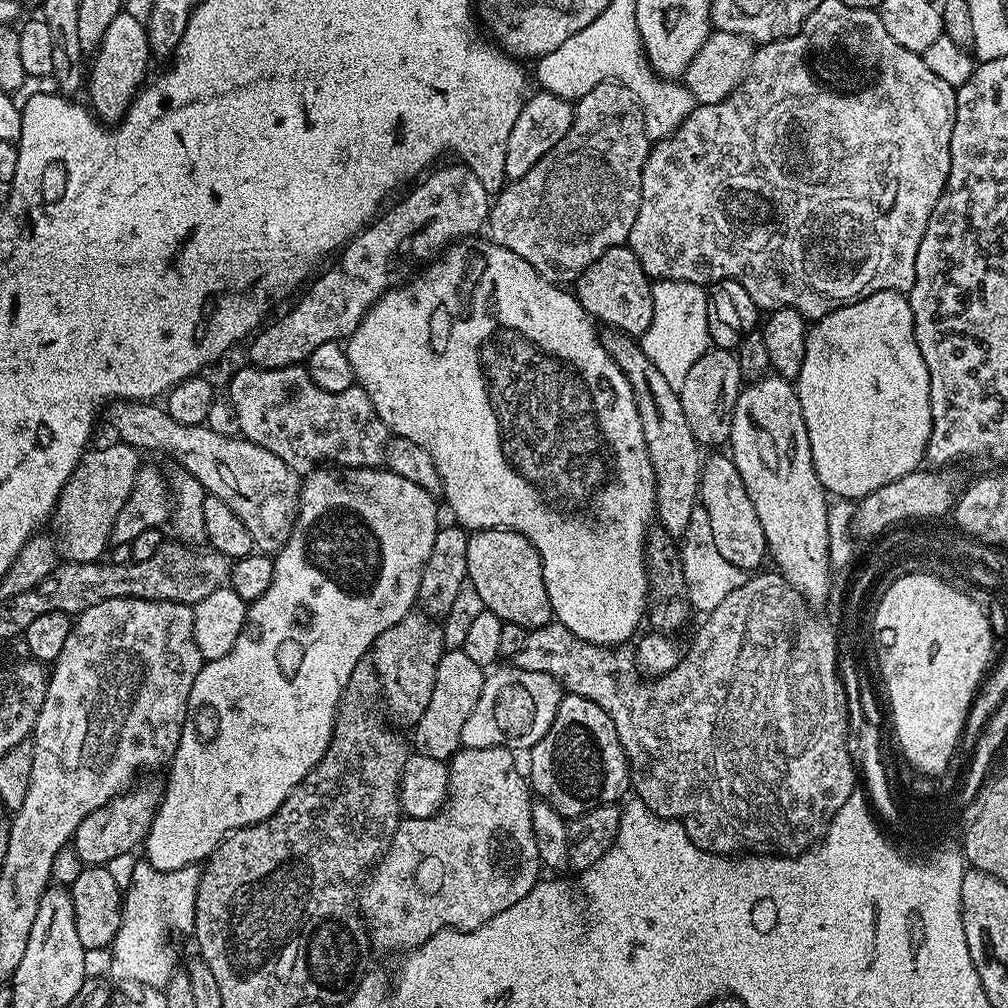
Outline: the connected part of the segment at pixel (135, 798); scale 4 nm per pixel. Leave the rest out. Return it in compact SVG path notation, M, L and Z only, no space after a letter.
M133 783L127 792L121 792L106 806L94 810L94 814L86 814L78 826L74 837L76 844L76 856L84 866L108 866L119 856L132 852L141 847L147 836L152 819L156 813L156 807L160 804L162 795L161 785Z

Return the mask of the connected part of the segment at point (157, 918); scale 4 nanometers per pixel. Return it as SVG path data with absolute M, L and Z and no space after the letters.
M147 859L140 861L132 868L132 877L122 892L122 903L120 905L120 929L110 945L112 952L112 972L120 982L138 982L146 986L154 986L163 989L170 982L172 973L177 971L176 952L168 941L168 935L172 932L175 924L196 923L196 885L193 873L187 868L179 868L177 872L163 872L154 865L149 864Z

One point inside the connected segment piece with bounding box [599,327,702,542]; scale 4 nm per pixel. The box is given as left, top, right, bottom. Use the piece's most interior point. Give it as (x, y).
(674, 453)

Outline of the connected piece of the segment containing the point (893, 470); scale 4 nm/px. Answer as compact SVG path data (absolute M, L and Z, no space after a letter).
M879 292L878 294L870 294L850 306L842 306L815 321L809 327L808 336L806 337L806 354L802 358L802 370L794 383L798 398L802 402L802 418L806 422L806 434L810 438L810 454L814 462L814 470L822 482L824 491L833 497L859 502L863 496L874 494L874 490L882 490L882 486L917 471L925 463L932 430L930 374L926 370L926 362L918 350L918 342L912 325L912 311L905 293Z

